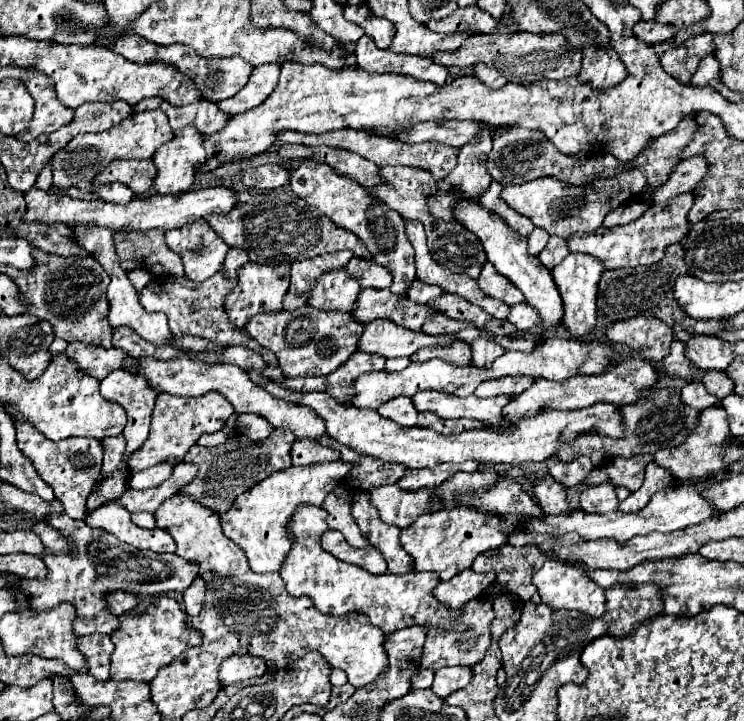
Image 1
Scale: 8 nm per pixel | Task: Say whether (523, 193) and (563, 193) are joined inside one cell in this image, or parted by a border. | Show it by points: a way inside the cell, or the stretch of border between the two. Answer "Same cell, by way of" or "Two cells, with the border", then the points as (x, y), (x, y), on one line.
Same cell, by way of (543, 198)

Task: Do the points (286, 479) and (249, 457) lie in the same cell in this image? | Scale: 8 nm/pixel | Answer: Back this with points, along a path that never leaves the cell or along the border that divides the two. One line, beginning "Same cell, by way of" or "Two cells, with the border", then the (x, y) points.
Two cells, with the border (219, 515), (225, 514), (240, 494), (247, 492), (252, 486), (259, 484), (264, 478), (271, 476), (274, 472), (285, 470), (293, 465)

